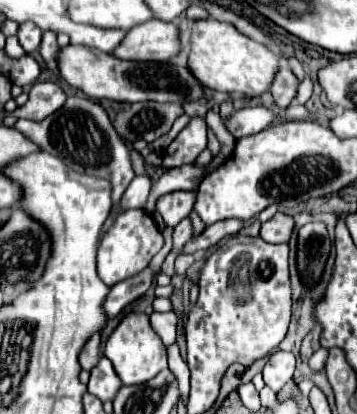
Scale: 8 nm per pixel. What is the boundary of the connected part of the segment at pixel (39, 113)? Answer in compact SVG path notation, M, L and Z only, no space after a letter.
M36 82L30 88L30 98L24 106L16 108L16 118L30 118L30 120L44 120L46 116L54 114L66 102L66 92L54 82Z

